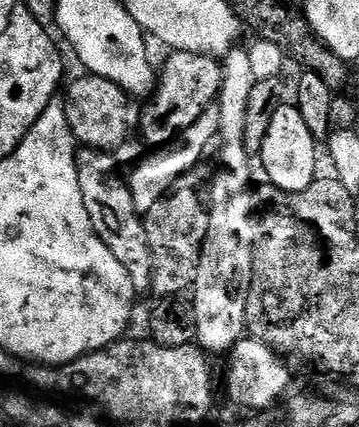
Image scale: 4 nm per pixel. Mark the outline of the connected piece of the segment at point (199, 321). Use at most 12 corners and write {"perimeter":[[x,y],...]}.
{"perimeter":[[218,169],[191,287],[196,345],[247,330],[254,175]]}

